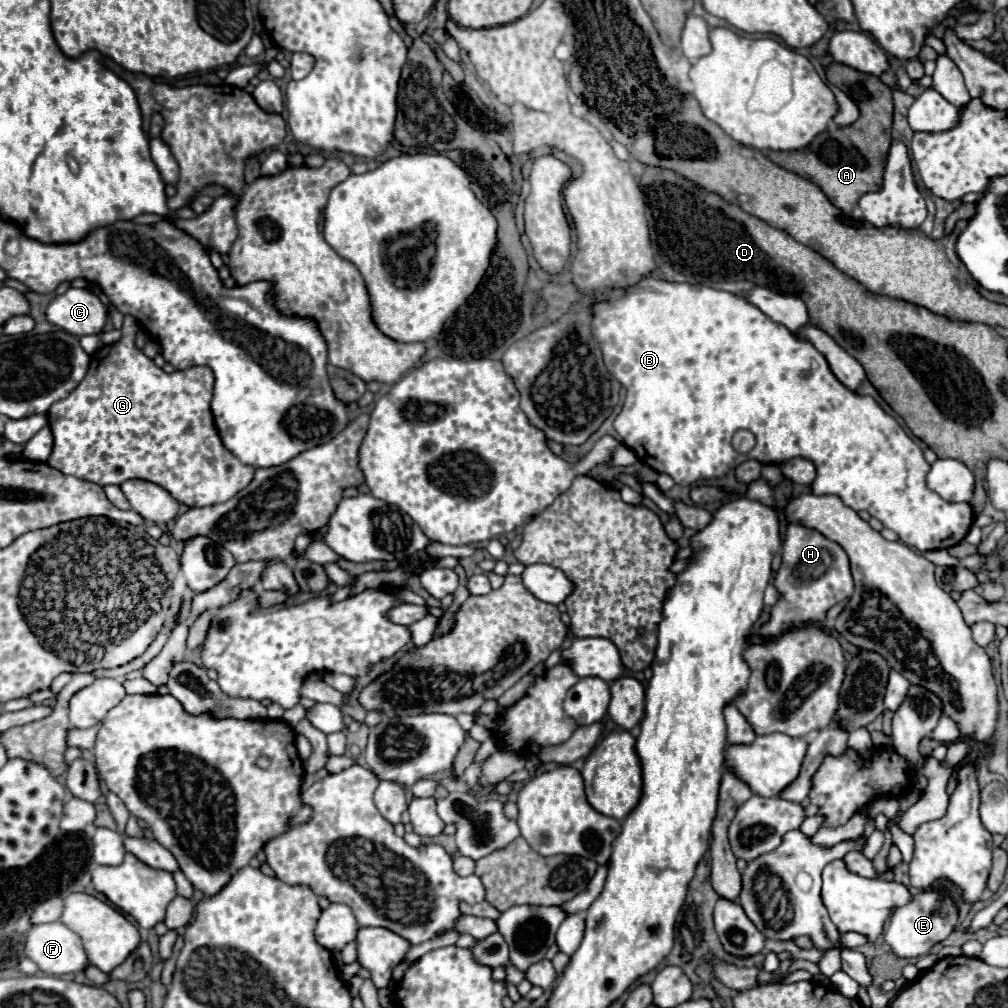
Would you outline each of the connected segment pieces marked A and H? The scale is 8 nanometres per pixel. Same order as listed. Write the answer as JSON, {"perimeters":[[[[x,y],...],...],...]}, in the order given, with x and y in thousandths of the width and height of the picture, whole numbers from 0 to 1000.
{"perimeters":[[[[829,64],[827,84],[847,96],[853,106],[853,118],[845,122],[845,126],[827,126],[827,130],[823,128],[812,134],[800,148],[782,152],[768,150],[766,160],[810,182],[829,205],[835,205],[835,209],[845,209],[857,191],[871,189],[875,186],[877,164],[885,142],[885,88],[879,86],[869,74],[853,72],[839,64]]],[[[784,519],[776,541],[776,563],[768,572],[768,582],[774,588],[766,600],[764,614],[748,630],[756,634],[768,634],[792,618],[819,616],[819,608],[831,596],[837,596],[847,586],[847,574],[841,561],[839,547],[829,539],[812,529],[810,525],[794,519]]]]}

